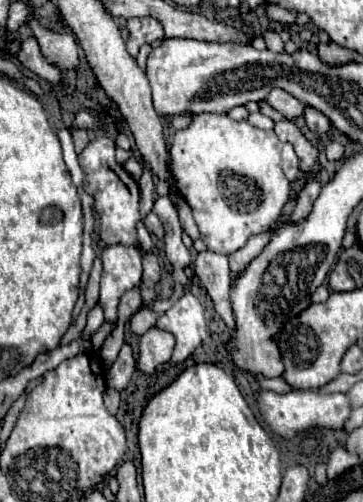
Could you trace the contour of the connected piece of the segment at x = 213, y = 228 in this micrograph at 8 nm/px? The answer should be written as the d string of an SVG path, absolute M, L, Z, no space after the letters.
M197 114L189 128L175 132L169 148L171 174L175 178L179 194L193 210L193 218L199 226L201 240L211 252L231 254L245 246L249 236L269 232L281 216L285 204L291 198L291 182L281 170L281 142L273 130L259 130L247 120L235 122L223 114Z

